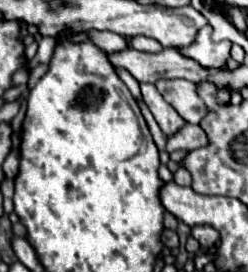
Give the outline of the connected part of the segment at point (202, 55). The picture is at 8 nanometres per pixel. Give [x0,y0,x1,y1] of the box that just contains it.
[179,24,231,68]

